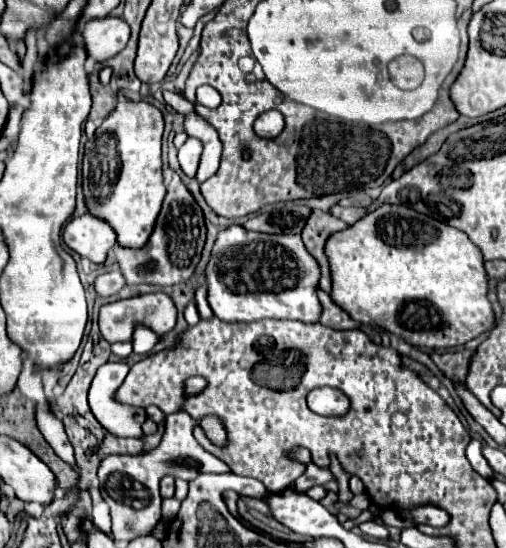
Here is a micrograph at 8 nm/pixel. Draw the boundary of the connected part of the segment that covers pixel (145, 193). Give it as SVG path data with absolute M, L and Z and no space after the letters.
M118 91L118 105L96 129L96 137L102 137L102 133L112 133L116 137L116 149L122 165L114 189L108 197L108 177L112 177L112 173L102 173L102 155L98 153L100 139L96 139L94 145L86 145L82 161L82 189L88 213L106 221L114 229L118 245L142 249L154 231L162 201L166 197L160 157L160 141L164 133L162 111L152 103L132 101L126 97L126 91Z

